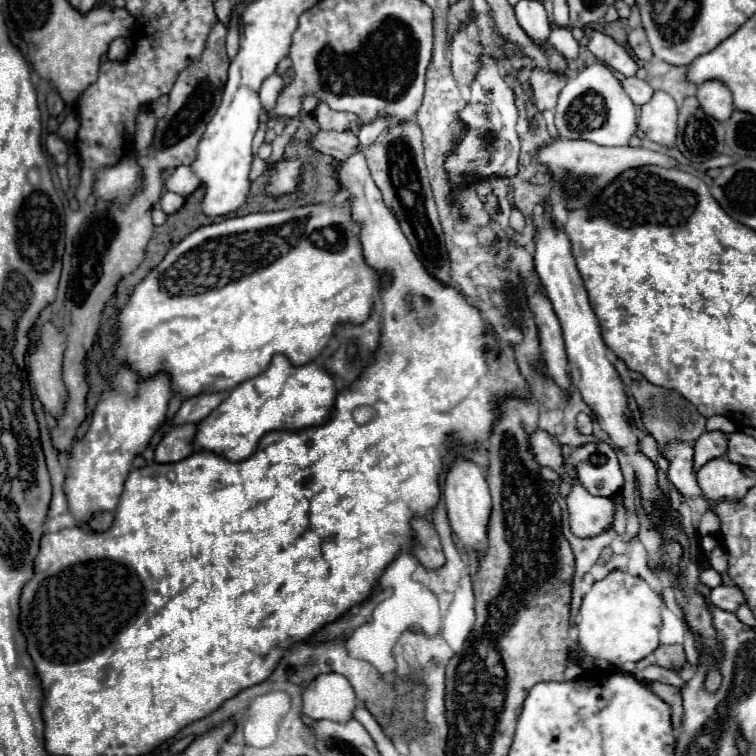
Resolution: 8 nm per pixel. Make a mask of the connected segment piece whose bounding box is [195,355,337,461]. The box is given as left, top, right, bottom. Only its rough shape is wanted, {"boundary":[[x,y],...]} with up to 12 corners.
{"boundary":[[275,355],[197,427],[229,461],[269,431],[319,425],[335,377]]}

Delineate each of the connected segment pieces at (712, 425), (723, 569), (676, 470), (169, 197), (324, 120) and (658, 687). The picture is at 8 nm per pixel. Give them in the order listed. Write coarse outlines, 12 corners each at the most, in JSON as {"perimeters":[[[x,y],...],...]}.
{"perimeters":[[[723,415],[707,419],[709,431],[733,433],[737,427]],[[723,547],[709,553],[709,563],[723,575],[723,583],[731,585],[727,575],[727,555]],[[681,441],[663,445],[671,461],[669,481],[683,497],[703,497],[693,469],[693,447]],[[163,193],[159,207],[165,213],[175,213],[185,199],[177,193]],[[319,103],[311,115],[321,131],[357,131],[355,113]],[[651,683],[651,689],[671,705],[673,727],[681,727],[681,689],[665,683]]]}

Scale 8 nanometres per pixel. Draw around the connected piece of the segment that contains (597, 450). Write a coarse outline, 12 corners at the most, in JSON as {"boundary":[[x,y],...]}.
{"boundary":[[607,443],[571,453],[577,481],[591,495],[623,487],[617,453]]}

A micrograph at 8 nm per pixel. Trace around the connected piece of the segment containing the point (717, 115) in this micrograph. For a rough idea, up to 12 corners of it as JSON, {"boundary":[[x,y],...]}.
{"boundary":[[719,79],[697,85],[697,101],[717,121],[727,121],[733,99]]}

